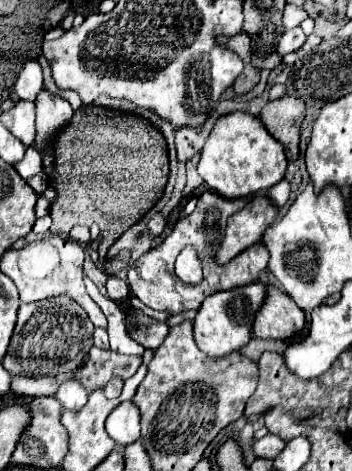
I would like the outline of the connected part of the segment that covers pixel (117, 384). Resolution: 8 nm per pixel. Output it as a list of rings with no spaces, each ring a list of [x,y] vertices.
[[[113,378],[109,380],[109,384],[105,386],[105,398],[119,398],[121,396],[121,390],[123,390],[123,380],[121,378]]]

